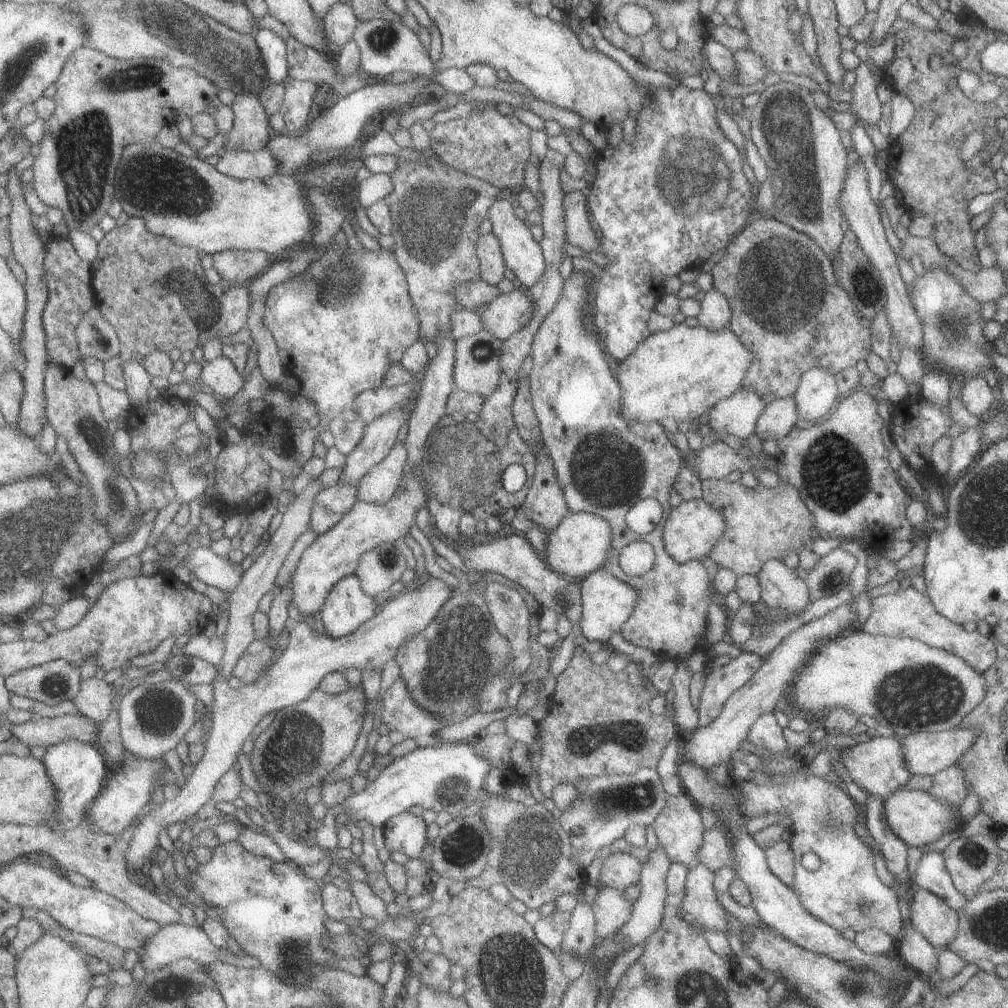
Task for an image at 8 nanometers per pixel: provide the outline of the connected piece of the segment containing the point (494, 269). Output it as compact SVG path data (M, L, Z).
M493 233L484 234L484 236L480 236L478 246L481 278L487 284L497 286L506 272L506 268L504 268L506 262L503 260L500 242Z

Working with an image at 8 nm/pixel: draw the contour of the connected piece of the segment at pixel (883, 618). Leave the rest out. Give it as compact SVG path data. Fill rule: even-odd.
M913 587L898 590L893 595L870 597L870 611L867 622L859 627L859 630L864 633L920 640L927 646L942 648L951 654L960 656L978 673L984 673L998 659L995 640L990 635L980 634L978 630L966 632L961 625L956 625L938 614L927 594L922 594Z

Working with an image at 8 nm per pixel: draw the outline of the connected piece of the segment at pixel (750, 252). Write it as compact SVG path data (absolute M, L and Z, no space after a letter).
M753 216L745 228L730 240L730 243L726 246L724 257L712 268L711 274L714 280L714 289L726 296L732 312L728 328L740 338L740 342L746 348L750 348L750 352L754 356L752 364L750 364L750 368L746 372L746 378L742 380L741 388L748 388L748 390L758 392L766 405L770 404L772 400L793 396L804 372L814 368L814 366L822 366L828 372L836 375L846 368L855 366L860 360L865 360L871 354L871 328L866 328L862 325L863 317L860 315L860 312L857 312L856 306L854 306L848 294L840 286L836 286L836 278L834 278L832 266L833 263L826 256L824 250L812 238L806 236L806 234L800 233L774 219Z

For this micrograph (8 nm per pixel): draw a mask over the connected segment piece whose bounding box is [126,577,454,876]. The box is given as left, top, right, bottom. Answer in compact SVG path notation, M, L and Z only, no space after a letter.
M431 577L427 582L417 584L400 597L387 597L383 600L377 616L364 624L352 635L343 638L333 638L327 633L320 634L310 624L292 624L291 643L281 653L270 670L256 683L243 684L235 690L228 684L219 670L218 678L213 683L215 700L211 723L212 731L206 742L206 752L187 783L176 798L167 799L156 806L156 810L147 812L138 822L136 832L132 836L132 844L126 854L126 862L134 876L134 870L141 869L148 859L152 858L153 850L159 849L159 838L162 831L175 824L188 822L191 817L213 803L216 788L220 780L238 764L238 758L243 754L242 748L252 732L270 712L278 713L286 708L304 702L322 685L322 682L337 671L348 668L364 670L384 670L392 660L396 660L400 648L408 638L423 632L434 622L440 610L452 600L454 588L438 578Z

